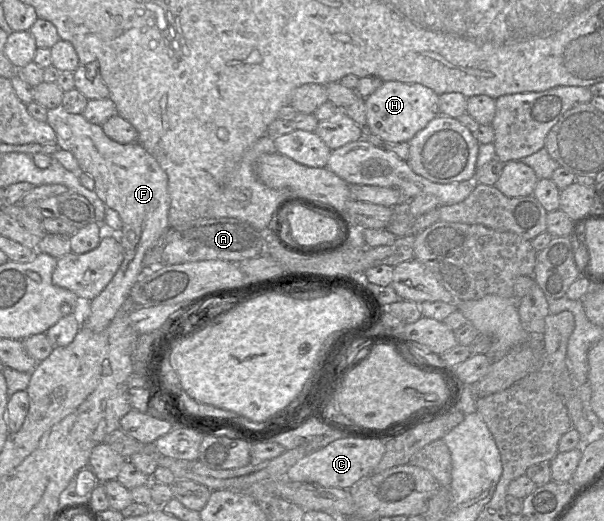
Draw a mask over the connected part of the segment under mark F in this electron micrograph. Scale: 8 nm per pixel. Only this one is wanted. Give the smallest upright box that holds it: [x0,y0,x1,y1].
[47,105,170,332]

